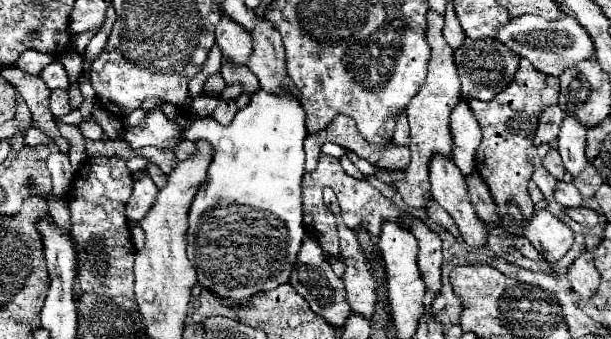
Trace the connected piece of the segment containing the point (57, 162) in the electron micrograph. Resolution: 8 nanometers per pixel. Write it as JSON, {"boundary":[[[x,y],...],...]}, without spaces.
{"boundary":[[[51,153],[47,159],[47,167],[53,177],[53,193],[65,195],[71,185],[71,179],[75,175],[75,171],[71,169],[71,163],[69,163],[69,155],[67,153]]]}

